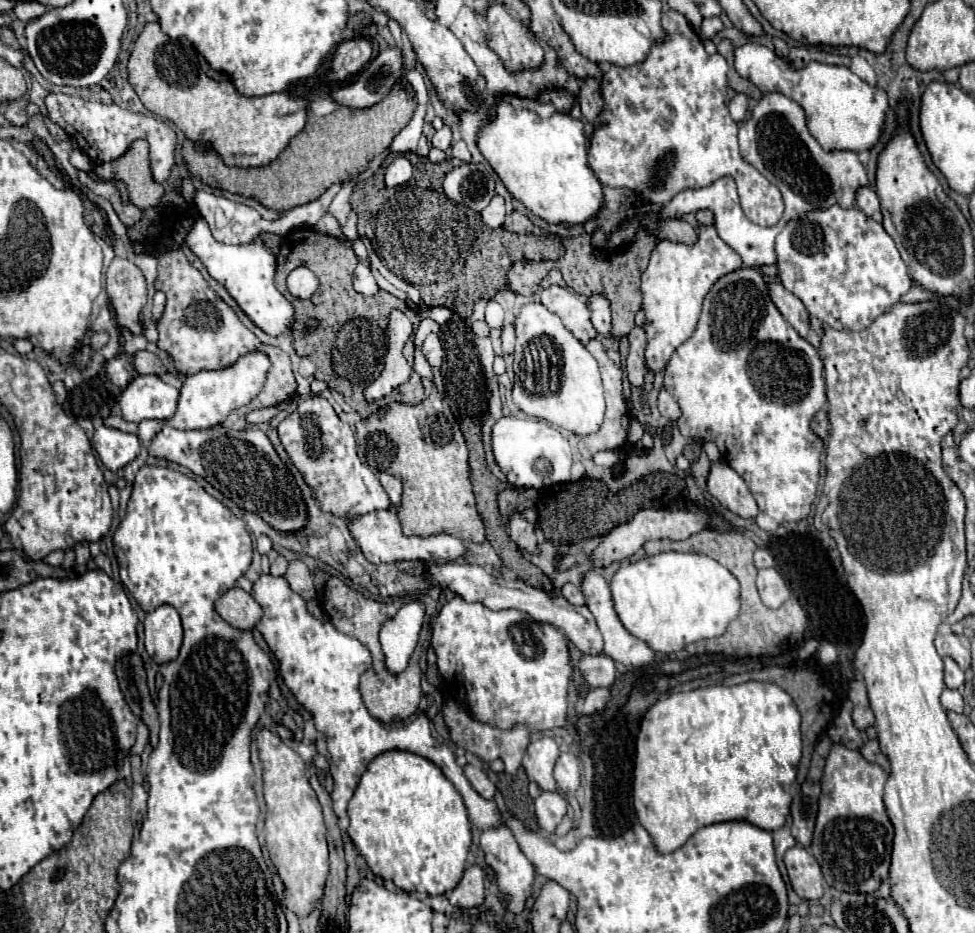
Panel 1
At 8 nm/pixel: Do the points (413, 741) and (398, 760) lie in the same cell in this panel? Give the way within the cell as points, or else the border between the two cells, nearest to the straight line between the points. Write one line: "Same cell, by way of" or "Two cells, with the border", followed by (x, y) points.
Two cells, with the border (354, 792), (370, 761), (378, 755), (391, 750), (409, 751), (424, 757), (424, 759), (428, 759), (428, 761), (437, 765), (451, 782)

